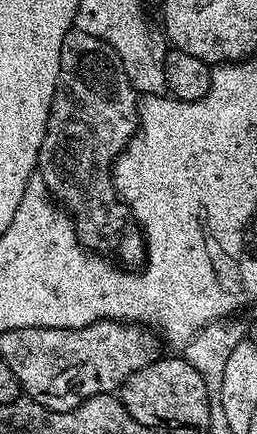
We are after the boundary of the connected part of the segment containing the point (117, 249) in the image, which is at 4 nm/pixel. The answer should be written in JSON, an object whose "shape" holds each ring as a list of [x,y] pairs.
{"shape":[[[74,28],[67,32],[59,68],[47,132],[37,158],[39,177],[45,181],[45,189],[57,205],[77,225],[82,246],[94,252],[104,251],[106,246],[118,263],[136,267],[145,260],[145,239],[136,225],[129,224],[126,230],[111,235],[105,242],[105,202],[116,203],[119,198],[111,171],[113,161],[121,157],[125,145],[137,132],[139,95],[129,83],[127,72],[114,50],[82,30]]]}

